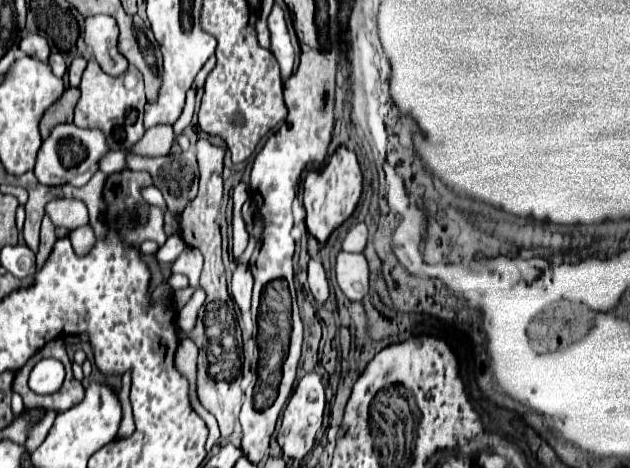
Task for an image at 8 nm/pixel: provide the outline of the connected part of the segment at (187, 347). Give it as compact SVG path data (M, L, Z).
M182 340L178 344L176 356L174 356L176 370L184 378L188 378L188 384L192 388L190 394L196 394L196 356L198 356L198 350L196 350L196 344L192 340Z

